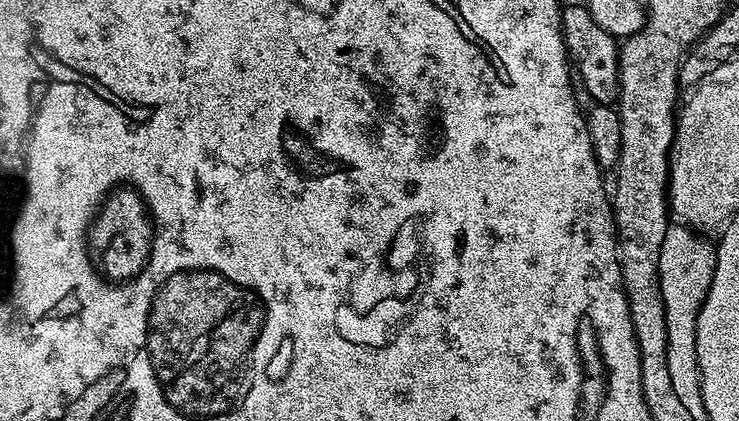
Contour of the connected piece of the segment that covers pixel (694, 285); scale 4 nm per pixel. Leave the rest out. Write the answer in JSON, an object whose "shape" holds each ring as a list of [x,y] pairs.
{"shape":[[[687,226],[669,227],[660,251],[660,297],[666,310],[668,335],[667,362],[672,365],[671,385],[694,388],[702,395],[700,381],[700,311],[708,301],[710,282],[714,282],[716,250],[707,235]]]}

